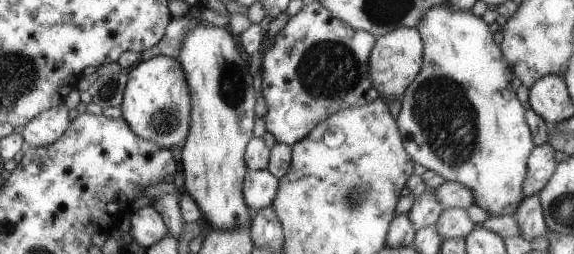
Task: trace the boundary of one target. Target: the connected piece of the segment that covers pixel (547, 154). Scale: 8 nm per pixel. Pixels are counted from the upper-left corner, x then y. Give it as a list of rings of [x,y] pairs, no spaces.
[[[548,141],[533,148],[523,181],[523,197],[539,193],[547,185],[558,164],[555,161],[555,152]]]

